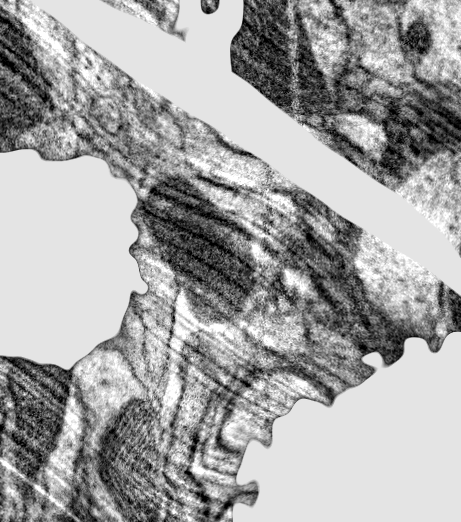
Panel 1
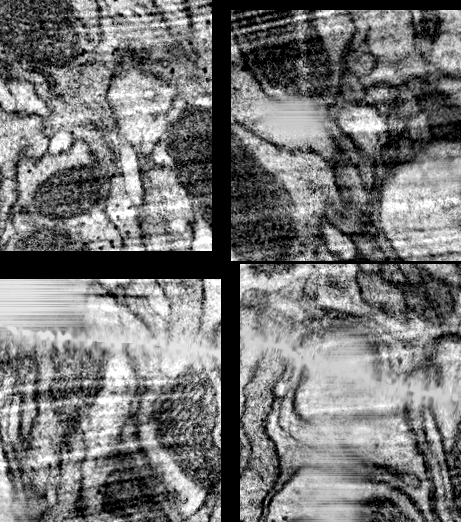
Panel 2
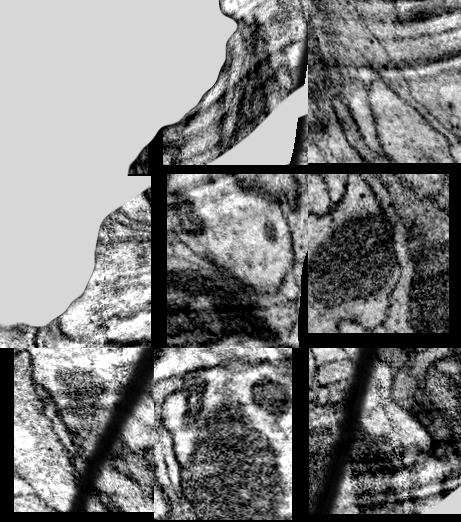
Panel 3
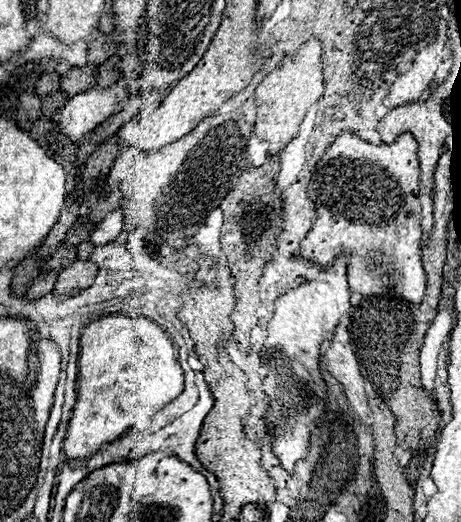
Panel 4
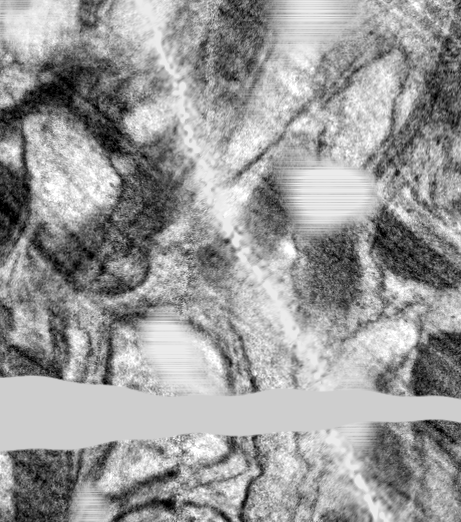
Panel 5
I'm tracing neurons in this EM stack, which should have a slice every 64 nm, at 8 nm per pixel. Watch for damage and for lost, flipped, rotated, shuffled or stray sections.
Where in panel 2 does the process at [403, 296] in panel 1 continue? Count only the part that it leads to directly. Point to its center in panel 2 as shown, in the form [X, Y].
[421, 212]

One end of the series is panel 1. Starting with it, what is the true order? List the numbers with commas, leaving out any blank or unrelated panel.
1, 2, 4, 5, 3

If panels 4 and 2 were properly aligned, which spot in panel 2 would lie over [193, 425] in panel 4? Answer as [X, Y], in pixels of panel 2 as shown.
[280, 443]

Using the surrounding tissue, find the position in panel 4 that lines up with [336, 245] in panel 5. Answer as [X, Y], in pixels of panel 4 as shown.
[265, 199]

